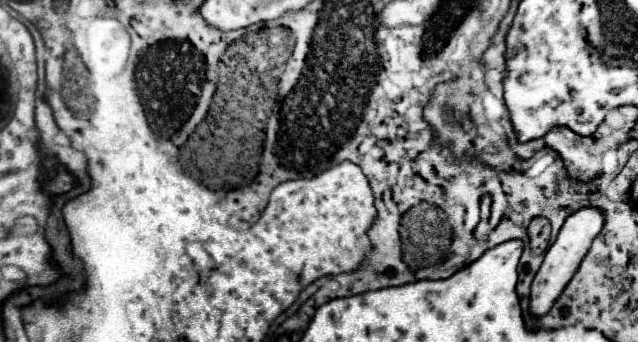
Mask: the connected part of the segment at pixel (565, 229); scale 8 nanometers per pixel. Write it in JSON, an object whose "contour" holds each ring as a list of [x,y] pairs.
{"contour":[[[581,207],[579,211],[571,213],[571,215],[565,219],[565,223],[563,223],[563,227],[561,227],[555,243],[549,245],[549,249],[547,249],[547,253],[545,253],[545,259],[543,259],[543,263],[541,263],[537,275],[535,275],[533,283],[531,283],[529,311],[531,311],[535,317],[545,315],[545,313],[553,307],[553,303],[557,301],[557,297],[563,293],[563,289],[567,287],[567,283],[571,281],[571,277],[573,277],[575,271],[579,269],[579,263],[583,261],[585,253],[589,251],[591,241],[593,241],[593,239],[599,235],[599,231],[603,229],[603,223],[605,223],[605,215],[603,215],[603,211],[597,209],[597,207]]]}

